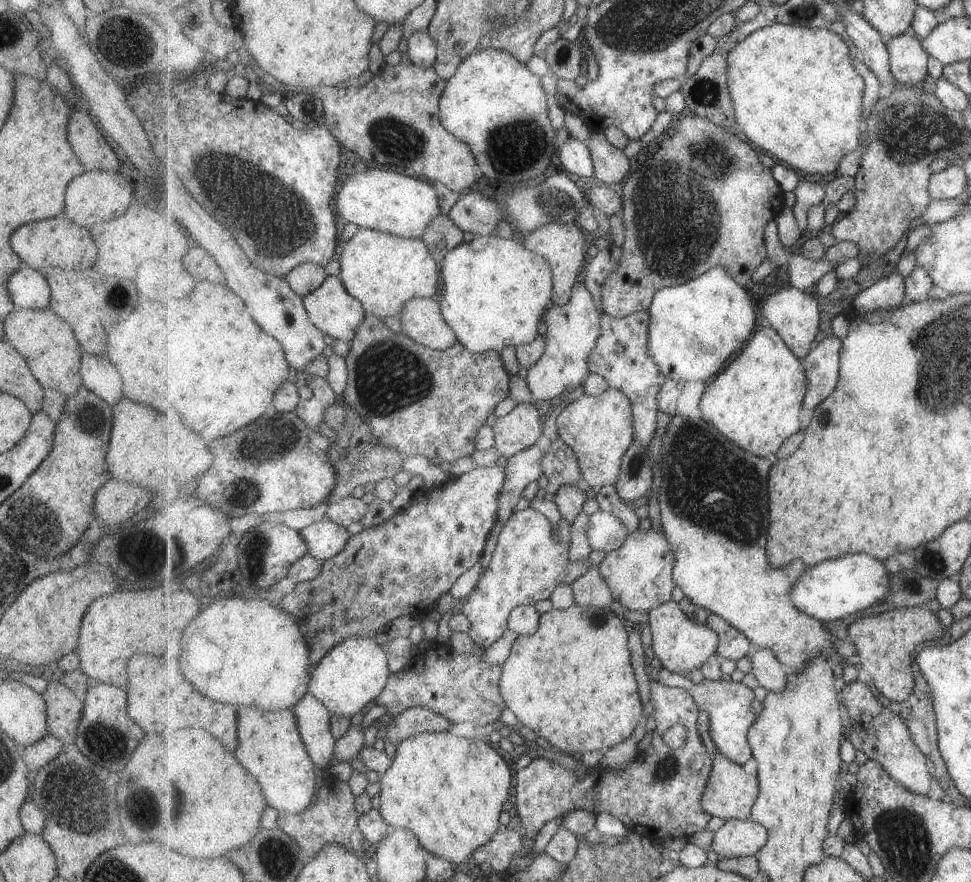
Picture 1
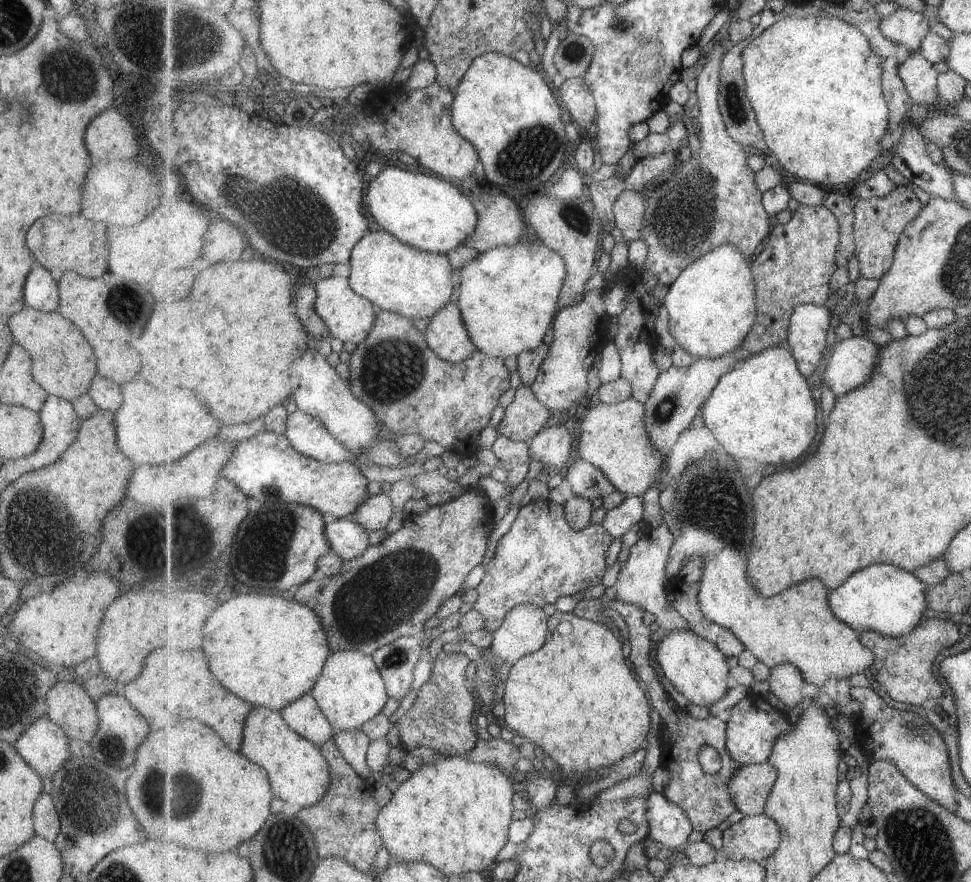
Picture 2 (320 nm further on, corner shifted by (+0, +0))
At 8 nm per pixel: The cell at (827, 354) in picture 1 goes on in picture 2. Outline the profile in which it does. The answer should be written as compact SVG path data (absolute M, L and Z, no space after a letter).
M854 335L840 342L833 340L827 355L827 365L822 377L823 384L829 390L832 390L836 398L847 394L847 392L851 392L855 388L859 388L861 384L869 382L869 378L873 374L873 366L877 362L877 356L879 356L879 346L875 342L871 342L866 335Z

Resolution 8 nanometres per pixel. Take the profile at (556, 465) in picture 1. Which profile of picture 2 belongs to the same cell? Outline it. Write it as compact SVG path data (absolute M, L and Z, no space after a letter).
M582 457L567 468L564 483L569 485L574 495L591 501L596 498L604 500L605 496L617 490L599 468Z

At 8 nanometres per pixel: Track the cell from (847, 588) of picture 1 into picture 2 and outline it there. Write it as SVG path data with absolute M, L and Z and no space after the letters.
M873 564L873 566L865 568L863 572L855 572L855 576L851 576L851 580L847 580L847 584L843 584L843 588L829 590L829 606L839 620L843 620L852 628L860 631L877 630L884 636L899 637L911 634L919 626L921 620L924 620L923 614L929 606L927 590L929 590L929 585L906 569L893 564Z

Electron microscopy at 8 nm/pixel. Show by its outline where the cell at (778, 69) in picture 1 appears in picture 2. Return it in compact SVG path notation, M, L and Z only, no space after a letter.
M789 16L789 18L773 24L764 34L748 44L747 48L743 50L743 64L747 95L754 105L769 154L775 155L776 161L785 171L814 182L815 185L821 184L821 186L836 189L842 185L854 184L854 181L857 181L857 178L859 179L859 176L873 164L873 160L883 152L881 150L881 138L888 134L887 130L889 130L889 104L883 96L881 56L877 56L873 52L867 36L857 26L839 18Z

